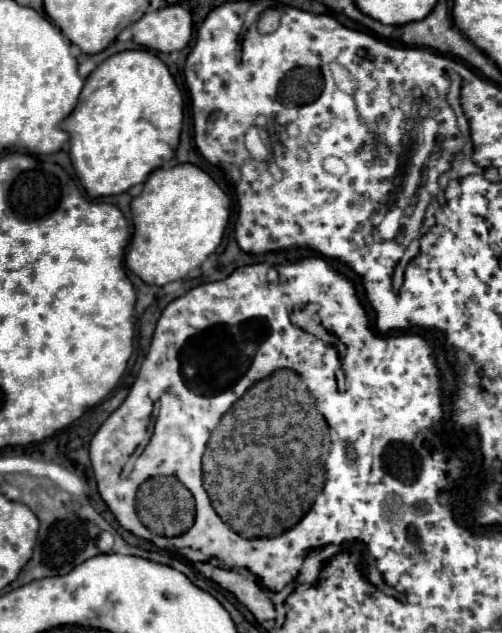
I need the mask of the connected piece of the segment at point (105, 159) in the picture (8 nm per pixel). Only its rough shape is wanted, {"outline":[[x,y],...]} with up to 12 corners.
{"outline":[[151,51],[87,79],[61,127],[89,199],[175,157],[183,97]]}

